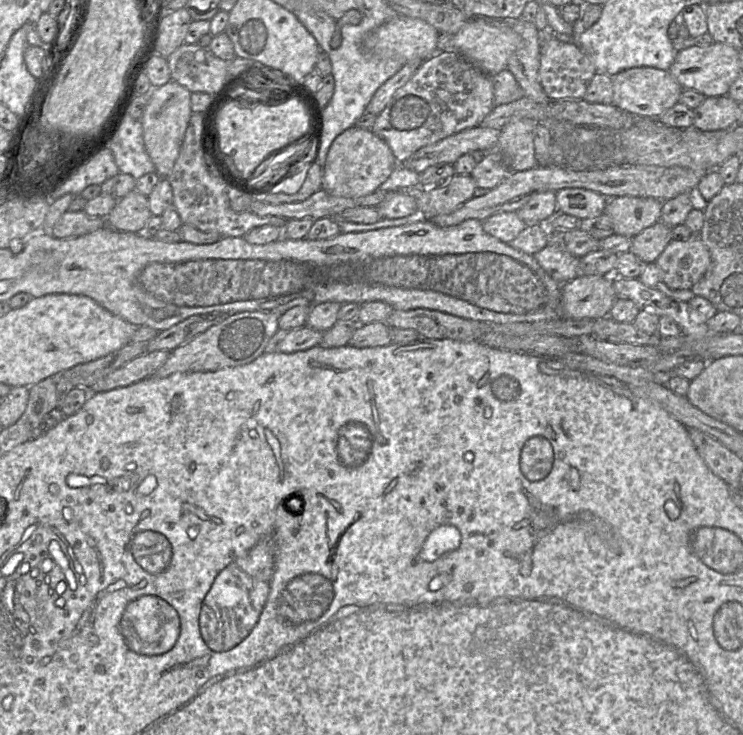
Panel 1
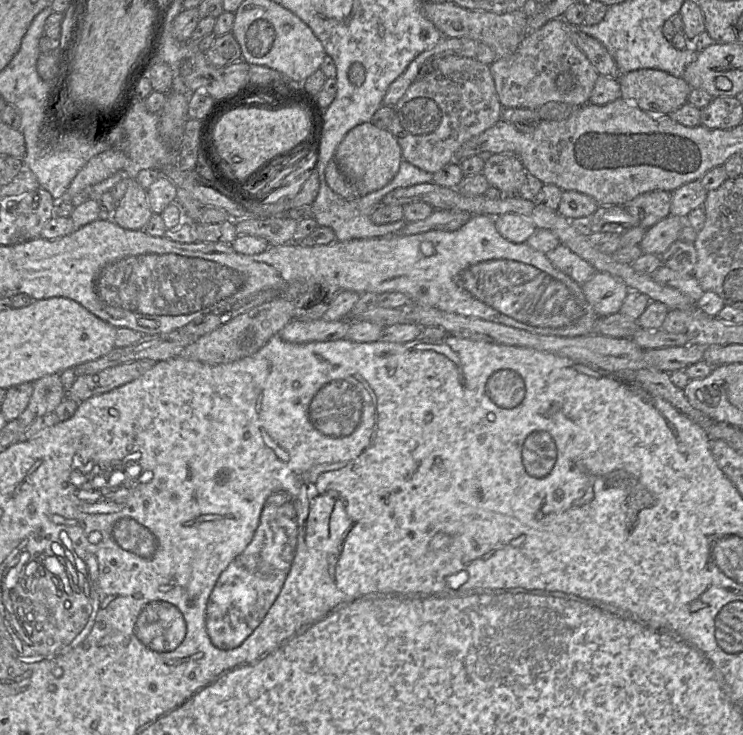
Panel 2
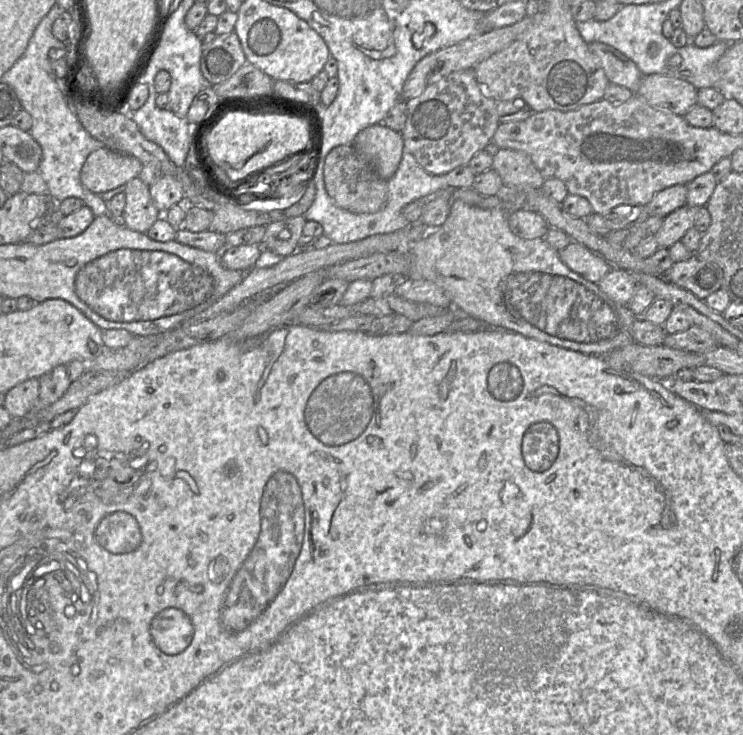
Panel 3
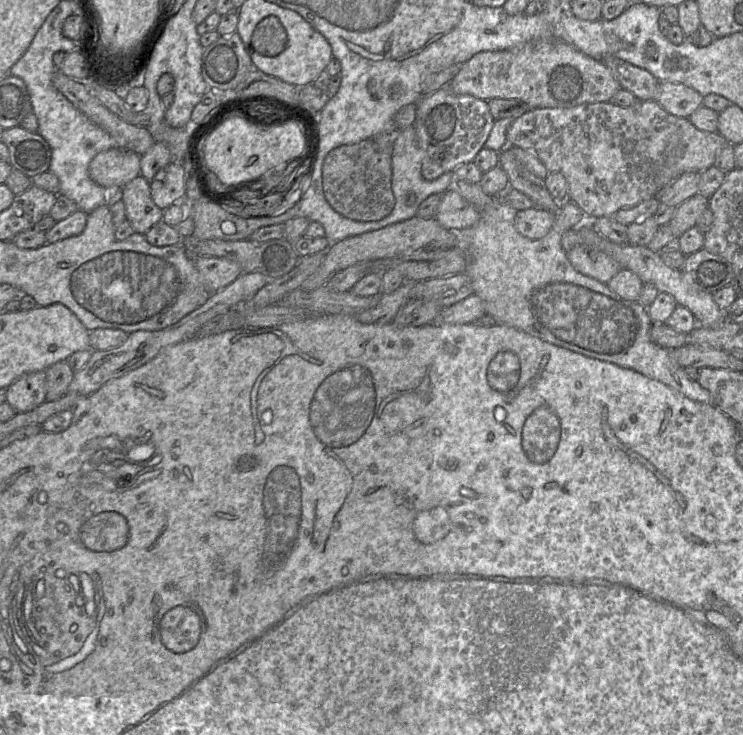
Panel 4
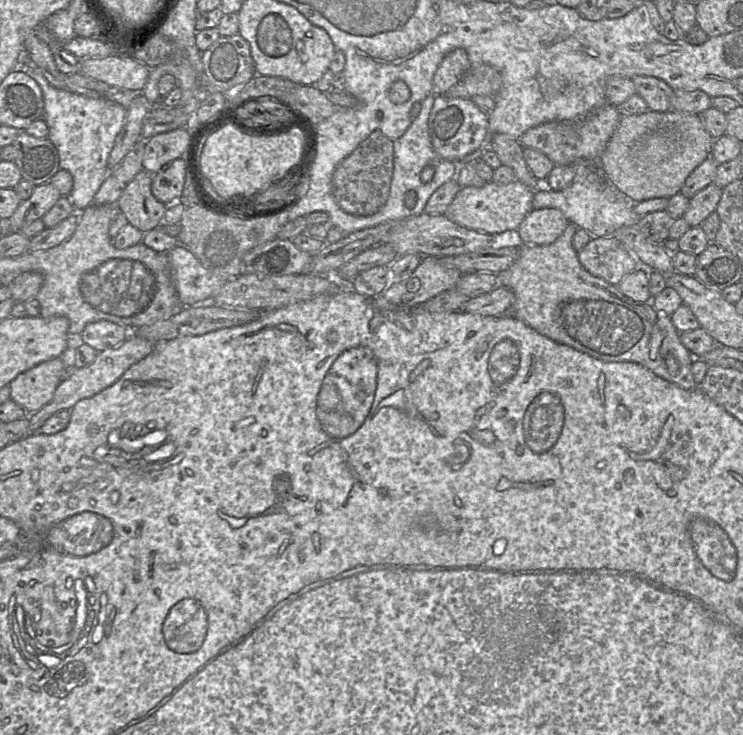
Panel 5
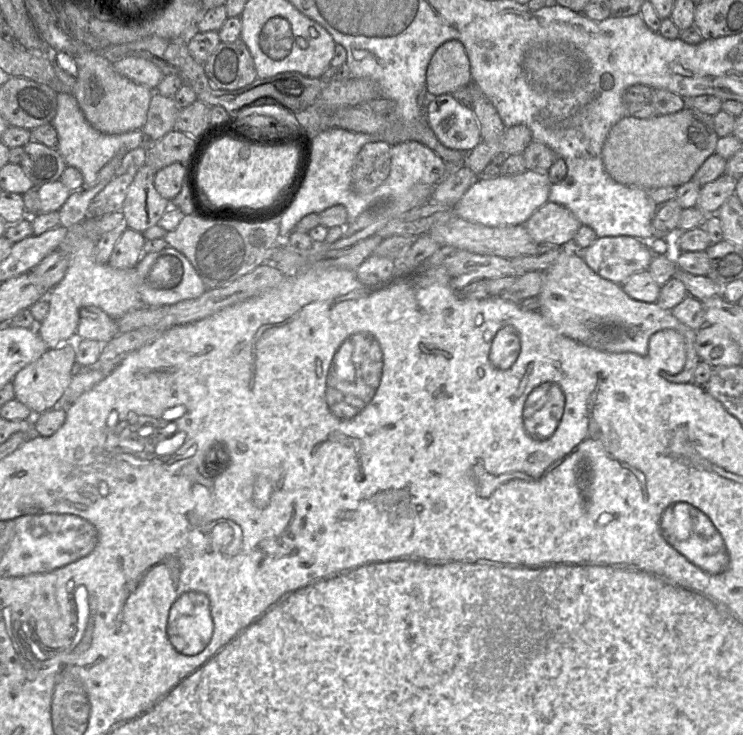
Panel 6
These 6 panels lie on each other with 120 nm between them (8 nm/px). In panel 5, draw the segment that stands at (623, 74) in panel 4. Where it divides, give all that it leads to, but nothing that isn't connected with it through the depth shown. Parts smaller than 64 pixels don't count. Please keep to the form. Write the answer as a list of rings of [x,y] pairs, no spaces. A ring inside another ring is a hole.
[[[651,76],[631,78],[638,95],[654,112],[665,112],[671,109],[671,97],[674,90],[664,81]]]

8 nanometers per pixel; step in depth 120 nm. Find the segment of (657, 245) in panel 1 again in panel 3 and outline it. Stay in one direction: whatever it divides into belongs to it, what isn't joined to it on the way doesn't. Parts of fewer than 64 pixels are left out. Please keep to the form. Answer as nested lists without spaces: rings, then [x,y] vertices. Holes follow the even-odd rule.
[[[684,205],[663,219],[663,224],[654,235],[659,248],[669,248],[674,243],[681,241],[685,233],[694,227],[696,215],[700,207]]]

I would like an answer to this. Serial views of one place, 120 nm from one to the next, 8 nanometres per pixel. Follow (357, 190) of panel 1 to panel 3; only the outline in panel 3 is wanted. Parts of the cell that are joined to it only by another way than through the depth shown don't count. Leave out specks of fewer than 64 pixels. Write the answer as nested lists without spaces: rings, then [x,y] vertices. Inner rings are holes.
[[[383,123],[370,126],[357,134],[352,146],[385,181],[397,171],[402,159],[404,141]]]

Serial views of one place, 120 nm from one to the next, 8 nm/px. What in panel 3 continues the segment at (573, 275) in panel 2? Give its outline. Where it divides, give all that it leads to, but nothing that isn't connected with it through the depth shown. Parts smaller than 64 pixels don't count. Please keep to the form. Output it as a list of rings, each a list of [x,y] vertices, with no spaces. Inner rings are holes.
[[[574,241],[559,251],[559,256],[573,272],[596,284],[612,269],[603,257]]]

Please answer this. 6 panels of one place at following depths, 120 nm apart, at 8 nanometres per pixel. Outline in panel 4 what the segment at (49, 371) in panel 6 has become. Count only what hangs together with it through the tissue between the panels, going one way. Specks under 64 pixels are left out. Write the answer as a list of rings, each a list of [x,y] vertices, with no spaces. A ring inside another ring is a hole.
[[[46,371],[22,375],[7,387],[6,402],[16,413],[28,412],[46,401]]]

